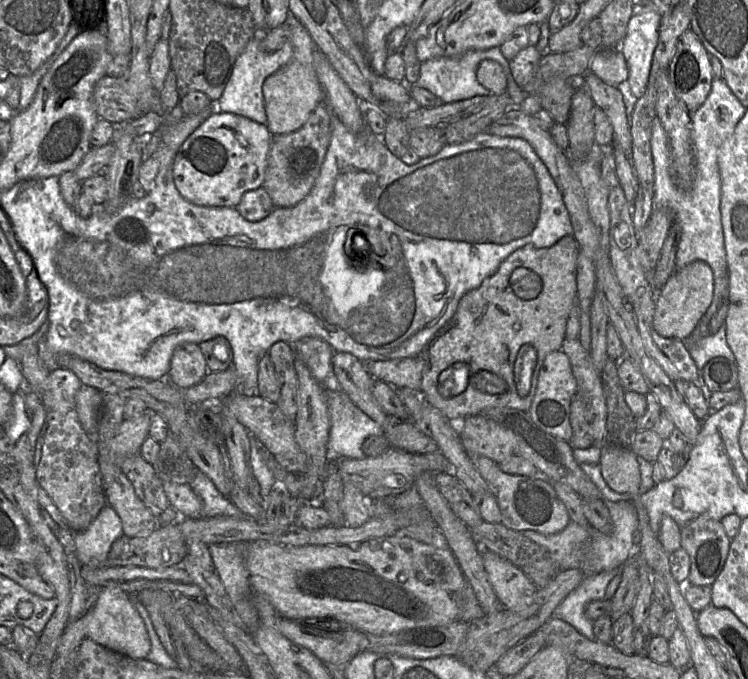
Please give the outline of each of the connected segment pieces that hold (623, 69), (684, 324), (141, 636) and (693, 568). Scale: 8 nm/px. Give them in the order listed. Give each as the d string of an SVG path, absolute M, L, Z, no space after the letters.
M620 49L597 51L589 63L588 71L612 86L628 78L628 67Z
M696 260L678 268L665 285L656 290L653 328L661 336L685 340L696 328L714 297L714 271L705 262Z
M116 588L99 589L96 604L86 628L86 638L113 652L132 659L145 659L151 642L144 621L134 607L130 595Z
M698 517L681 527L681 547L691 562L688 584L714 583L724 567L731 540L720 520Z

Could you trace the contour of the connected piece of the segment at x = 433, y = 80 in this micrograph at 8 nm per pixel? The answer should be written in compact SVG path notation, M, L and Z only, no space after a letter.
M499 47L484 50L470 50L458 57L438 57L420 63L420 74L416 86L424 88L436 95L442 104L466 100L475 96L488 96L491 91L483 87L477 80L477 70L481 61L489 59L501 65L506 77L506 94L512 100L513 106L518 106L526 94L514 81L509 61L502 55Z

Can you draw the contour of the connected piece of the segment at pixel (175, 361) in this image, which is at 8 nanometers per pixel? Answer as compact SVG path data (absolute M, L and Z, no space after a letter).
M196 343L178 345L171 357L167 379L181 390L199 383L207 374L207 365Z

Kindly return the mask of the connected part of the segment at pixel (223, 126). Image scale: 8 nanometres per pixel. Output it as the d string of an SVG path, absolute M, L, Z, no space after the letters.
M215 111L183 142L172 167L176 189L187 201L209 207L236 207L247 191L262 187L272 134L266 125Z

